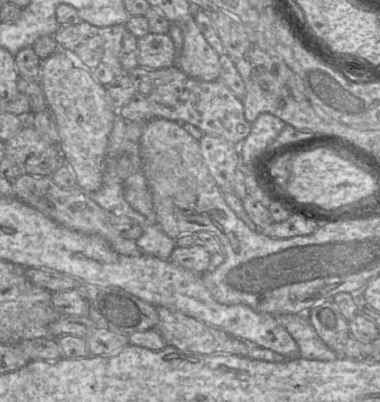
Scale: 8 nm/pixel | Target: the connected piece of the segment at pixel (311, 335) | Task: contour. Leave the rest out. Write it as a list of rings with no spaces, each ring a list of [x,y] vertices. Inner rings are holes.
[[[305,314],[275,316],[298,345],[298,356],[304,359],[333,361],[337,354],[317,335]]]

